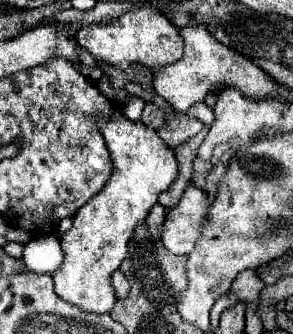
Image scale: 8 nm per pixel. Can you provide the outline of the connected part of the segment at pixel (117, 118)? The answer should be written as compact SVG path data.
M114 111L108 119L98 119L98 129L102 137L106 139L106 147L110 151L110 159L114 165L114 171L110 179L106 181L104 189L94 197L88 199L80 211L72 219L72 227L60 237L60 245L64 251L64 261L62 265L52 273L54 279L54 291L60 295L64 301L78 305L80 309L88 313L110 313L110 309L116 303L116 295L110 283L112 273L120 267L120 263L128 255L128 241L134 235L134 229L144 223L148 211L156 205L158 195L166 191L172 181L178 175L178 161L174 151L158 137L158 133L150 127L146 127L142 121L130 121L126 119L120 111Z

